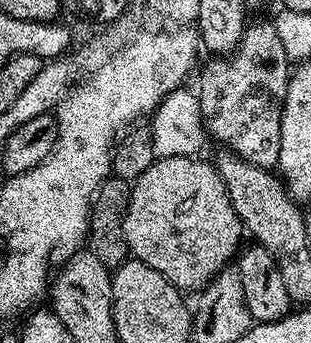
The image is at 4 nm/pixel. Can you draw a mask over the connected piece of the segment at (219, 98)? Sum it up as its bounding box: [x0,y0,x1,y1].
[200,19,290,169]

